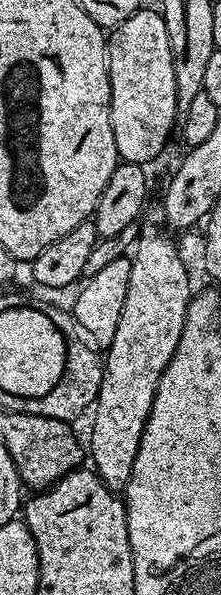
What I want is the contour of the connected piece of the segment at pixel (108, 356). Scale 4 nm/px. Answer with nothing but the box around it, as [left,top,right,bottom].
[88,224,192,496]

